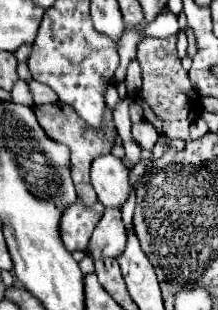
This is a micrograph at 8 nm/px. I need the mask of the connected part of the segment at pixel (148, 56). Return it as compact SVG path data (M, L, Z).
M176 35L166 39L158 37L144 39L138 45L138 63L142 67L140 105L144 109L144 119L158 131L158 135L166 139L188 135L188 127L198 117L200 111L200 95L194 91L188 73L180 65L180 59L176 55Z

